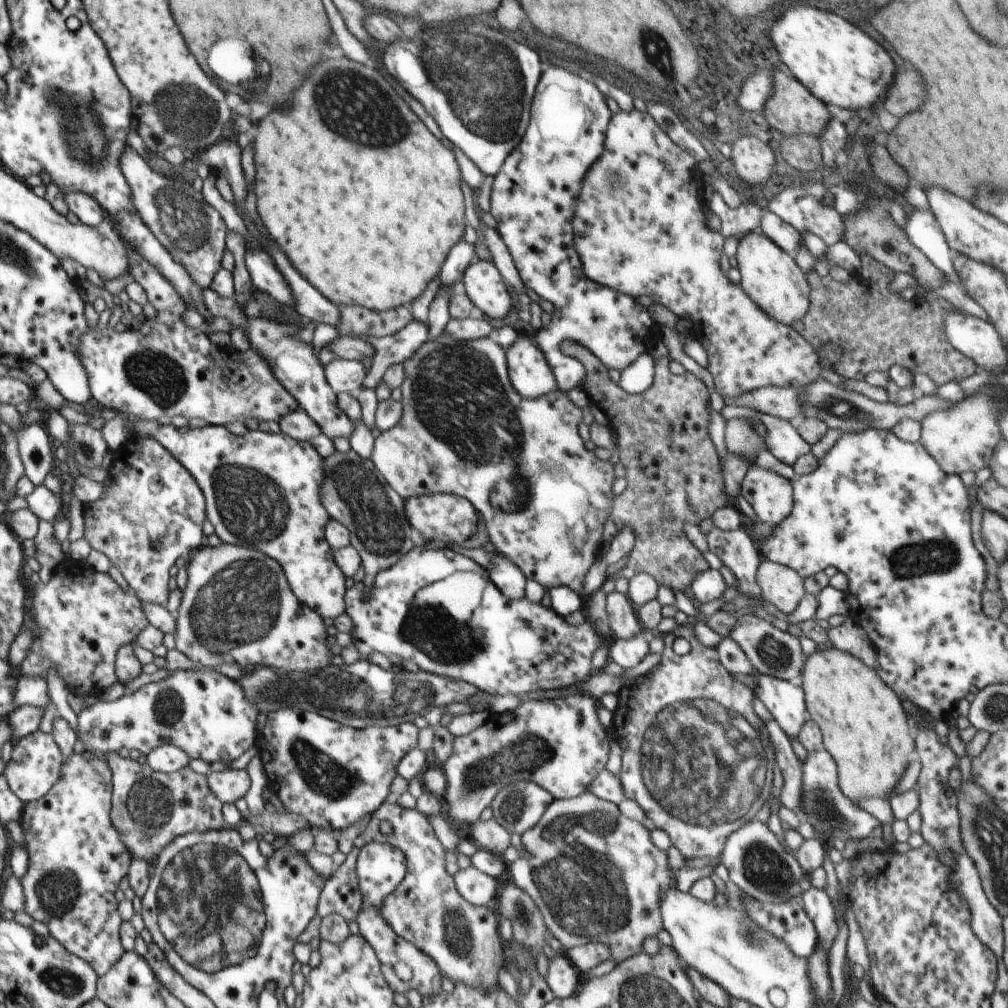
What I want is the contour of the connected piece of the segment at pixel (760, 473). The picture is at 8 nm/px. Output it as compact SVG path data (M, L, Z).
M750 465L742 480L740 492L760 521L772 527L786 520L792 513L792 484L772 470Z

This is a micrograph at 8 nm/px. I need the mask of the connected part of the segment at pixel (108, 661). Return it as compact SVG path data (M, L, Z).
M65 561L62 565L59 565L54 570L54 576L50 582L39 582L30 584L27 586L30 590L30 630L33 632L32 644L27 653L26 658L22 661L19 669L22 670L22 676L42 676L46 678L50 668L54 668L59 676L64 680L68 686L70 693L82 697L82 696L98 696L104 688L112 686L116 682L116 674L114 674L114 660L116 660L116 652L118 648L124 644L130 644L130 642L135 641L135 639L140 635L140 632L149 626L149 620L146 618L146 614L142 612L141 600L136 598L134 594L126 592L122 586L118 586L114 580L109 576L109 574L97 573L89 564L86 562L74 562Z

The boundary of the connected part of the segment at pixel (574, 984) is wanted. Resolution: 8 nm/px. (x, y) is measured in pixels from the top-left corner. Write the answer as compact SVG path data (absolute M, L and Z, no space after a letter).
M565 953L557 954L548 962L545 978L555 998L569 998L580 990L581 975L571 965Z

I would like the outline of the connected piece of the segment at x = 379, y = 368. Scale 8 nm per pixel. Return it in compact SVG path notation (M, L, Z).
M410 320L409 324L402 328L396 334L384 338L366 338L366 342L370 342L376 350L372 359L372 366L366 374L362 388L376 389L386 370L394 364L404 363L424 342L429 341L430 336L429 324Z

